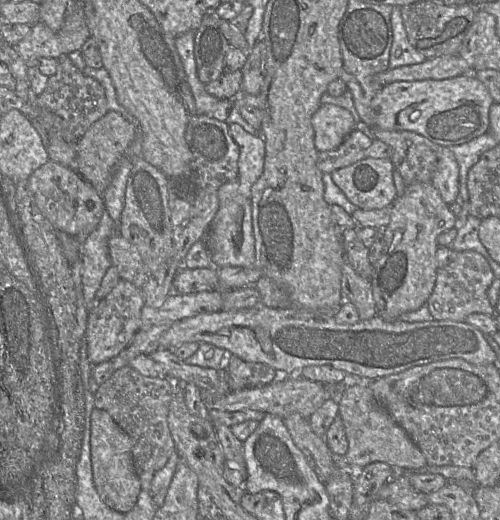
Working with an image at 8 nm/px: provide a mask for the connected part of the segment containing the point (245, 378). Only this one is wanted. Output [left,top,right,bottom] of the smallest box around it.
[228,355,276,389]

